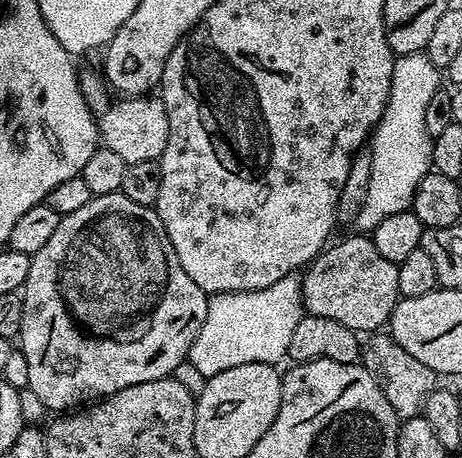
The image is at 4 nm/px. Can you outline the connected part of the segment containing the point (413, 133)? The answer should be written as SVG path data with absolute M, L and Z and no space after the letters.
M427 54L401 55L396 59L388 104L370 136L370 193L362 209L358 209L354 224L357 232L370 233L382 225L386 217L411 208L418 181L422 181L422 177L432 167L433 136L426 133L426 105L441 87L441 68L435 67Z

